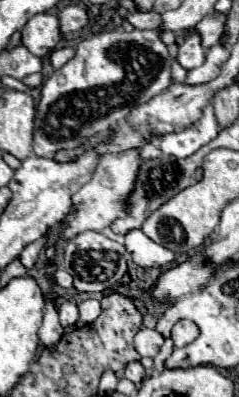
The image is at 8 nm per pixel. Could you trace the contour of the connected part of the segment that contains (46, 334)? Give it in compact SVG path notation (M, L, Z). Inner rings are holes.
M49 301L47 307L45 307L45 317L43 317L43 325L39 329L39 341L41 345L45 347L51 347L51 343L57 343L63 335L63 327L59 323L59 317L57 317L57 311L53 307L53 303Z

